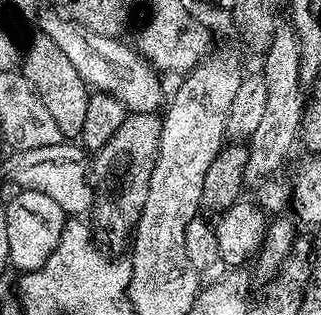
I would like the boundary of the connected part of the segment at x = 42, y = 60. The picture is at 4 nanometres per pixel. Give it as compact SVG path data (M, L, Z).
M34 35L30 41L30 50L25 50L20 61L20 72L34 85L34 90L44 99L44 107L53 115L60 126L63 138L74 139L79 136L84 127L84 114L88 108L91 90L80 79L80 71L72 67L72 62L65 57L64 51L52 43L52 39L41 35Z

